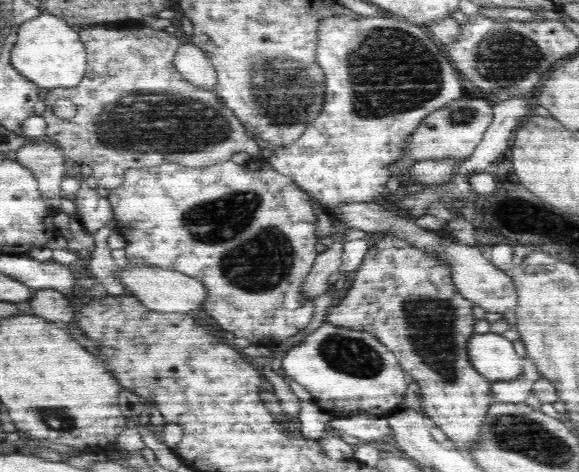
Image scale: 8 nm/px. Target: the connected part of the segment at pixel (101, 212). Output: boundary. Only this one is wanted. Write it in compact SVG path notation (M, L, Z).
M83 177L79 180L81 181L81 187L74 200L76 200L76 214L80 218L83 227L95 232L107 224L114 223L114 211L110 201L99 196L95 189L89 188L83 182Z

